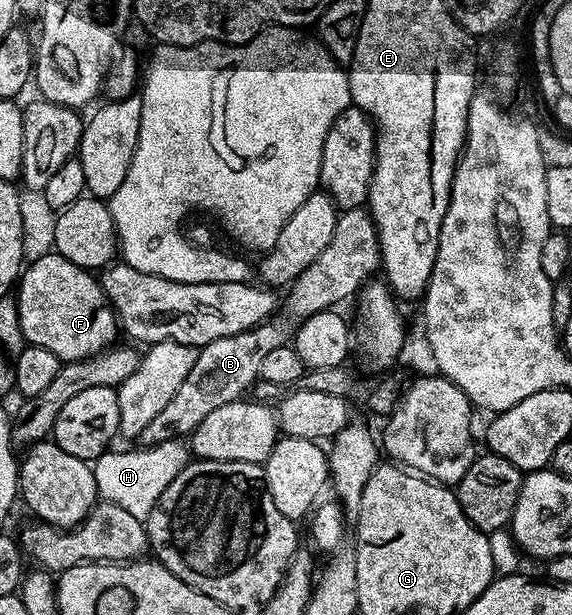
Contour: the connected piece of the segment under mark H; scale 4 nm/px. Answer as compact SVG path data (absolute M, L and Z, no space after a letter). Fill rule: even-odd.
M182 439L165 441L159 445L147 445L138 449L126 449L123 453L107 451L93 461L92 468L99 498L116 503L145 522L146 517L156 505L156 499L164 495L164 487L180 475L180 471L191 460L192 454L187 442Z

